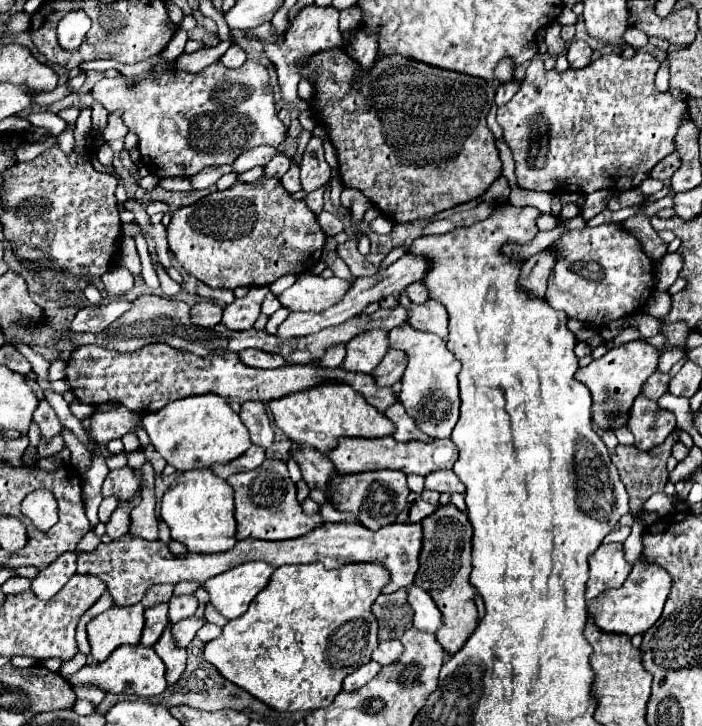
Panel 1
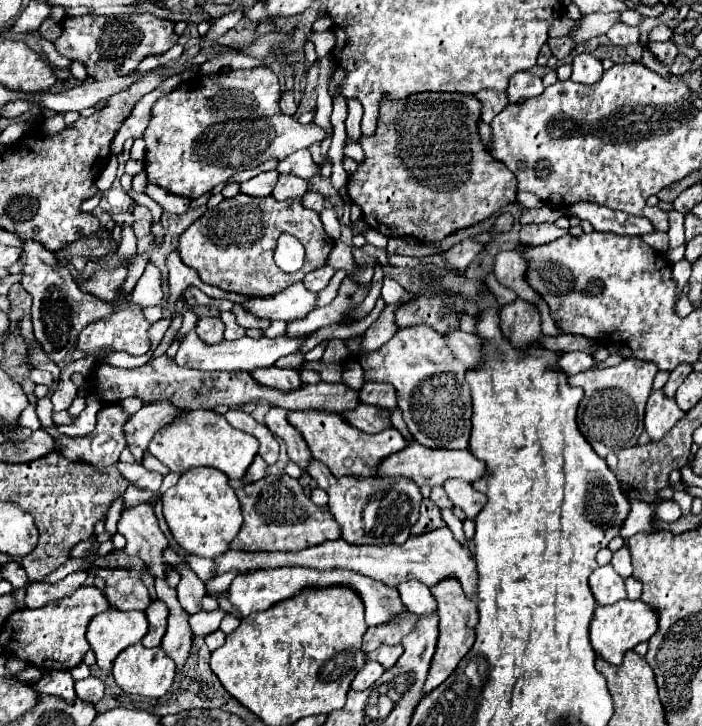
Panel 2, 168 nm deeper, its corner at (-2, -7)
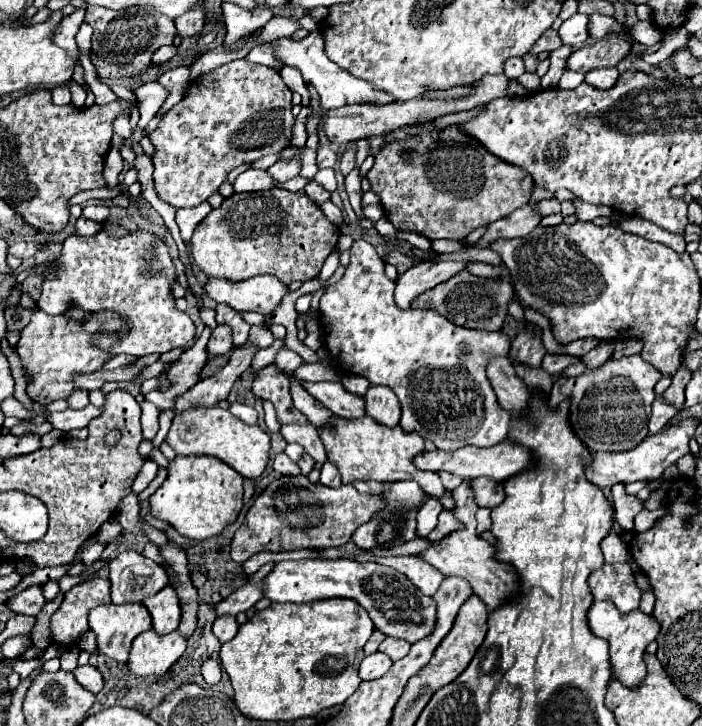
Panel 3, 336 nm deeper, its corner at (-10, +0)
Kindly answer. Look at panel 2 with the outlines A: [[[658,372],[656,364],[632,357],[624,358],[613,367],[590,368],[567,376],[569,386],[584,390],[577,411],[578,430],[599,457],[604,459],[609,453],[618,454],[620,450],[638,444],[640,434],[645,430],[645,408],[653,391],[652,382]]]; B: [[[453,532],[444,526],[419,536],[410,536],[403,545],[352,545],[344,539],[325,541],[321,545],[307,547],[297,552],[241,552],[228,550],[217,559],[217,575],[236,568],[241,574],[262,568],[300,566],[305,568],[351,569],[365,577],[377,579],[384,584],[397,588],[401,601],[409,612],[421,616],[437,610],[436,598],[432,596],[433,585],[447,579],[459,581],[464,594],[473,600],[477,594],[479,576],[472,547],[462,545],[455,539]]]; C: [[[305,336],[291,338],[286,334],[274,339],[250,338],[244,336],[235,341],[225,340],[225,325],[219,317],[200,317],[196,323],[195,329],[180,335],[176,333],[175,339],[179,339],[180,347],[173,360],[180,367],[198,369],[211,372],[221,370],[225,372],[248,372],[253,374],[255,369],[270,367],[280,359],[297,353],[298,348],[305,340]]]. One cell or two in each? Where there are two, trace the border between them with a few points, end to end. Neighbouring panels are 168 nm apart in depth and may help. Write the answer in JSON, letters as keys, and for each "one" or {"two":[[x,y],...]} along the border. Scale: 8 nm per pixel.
{"A":"one","B":{"two":[[397,587],[402,581],[413,578],[423,581],[430,588]]},"C":{"two":[[195,329],[195,332],[208,344],[216,344],[222,339],[224,340]]}}

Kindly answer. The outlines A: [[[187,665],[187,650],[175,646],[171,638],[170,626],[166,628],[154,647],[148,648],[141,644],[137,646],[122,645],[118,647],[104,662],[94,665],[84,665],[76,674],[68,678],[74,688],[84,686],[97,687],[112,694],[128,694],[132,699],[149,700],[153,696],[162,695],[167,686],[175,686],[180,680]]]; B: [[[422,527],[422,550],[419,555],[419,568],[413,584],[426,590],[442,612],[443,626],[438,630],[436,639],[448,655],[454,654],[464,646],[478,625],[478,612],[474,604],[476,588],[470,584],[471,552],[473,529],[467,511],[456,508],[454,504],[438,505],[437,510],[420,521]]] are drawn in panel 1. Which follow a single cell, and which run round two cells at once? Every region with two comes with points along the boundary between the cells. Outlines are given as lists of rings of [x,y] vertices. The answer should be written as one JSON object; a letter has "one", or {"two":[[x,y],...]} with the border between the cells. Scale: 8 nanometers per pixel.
{"A":{"two":[[153,647],[164,665],[164,678],[167,685]]},"B":"one"}

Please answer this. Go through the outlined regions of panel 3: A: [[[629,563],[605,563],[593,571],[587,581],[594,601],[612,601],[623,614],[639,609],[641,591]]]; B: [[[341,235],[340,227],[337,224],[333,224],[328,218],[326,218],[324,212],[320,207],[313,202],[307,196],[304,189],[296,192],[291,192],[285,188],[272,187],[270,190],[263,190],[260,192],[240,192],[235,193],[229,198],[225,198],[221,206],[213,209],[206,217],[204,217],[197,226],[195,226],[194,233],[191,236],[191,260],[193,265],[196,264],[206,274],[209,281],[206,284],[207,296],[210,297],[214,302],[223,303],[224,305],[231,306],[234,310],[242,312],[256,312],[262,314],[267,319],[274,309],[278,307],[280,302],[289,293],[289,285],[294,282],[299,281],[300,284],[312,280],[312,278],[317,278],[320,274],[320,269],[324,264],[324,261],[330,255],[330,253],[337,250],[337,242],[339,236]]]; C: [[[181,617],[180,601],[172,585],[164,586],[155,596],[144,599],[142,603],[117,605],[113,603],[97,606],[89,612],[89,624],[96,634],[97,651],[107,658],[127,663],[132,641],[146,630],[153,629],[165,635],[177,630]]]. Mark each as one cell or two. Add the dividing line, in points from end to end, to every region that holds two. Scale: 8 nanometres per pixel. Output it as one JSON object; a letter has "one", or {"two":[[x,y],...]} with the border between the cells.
{"A":"one","B":{"two":[[209,278],[218,277],[233,281],[267,273],[288,285]]},"C":{"two":[[143,603],[151,618],[152,628]]}}

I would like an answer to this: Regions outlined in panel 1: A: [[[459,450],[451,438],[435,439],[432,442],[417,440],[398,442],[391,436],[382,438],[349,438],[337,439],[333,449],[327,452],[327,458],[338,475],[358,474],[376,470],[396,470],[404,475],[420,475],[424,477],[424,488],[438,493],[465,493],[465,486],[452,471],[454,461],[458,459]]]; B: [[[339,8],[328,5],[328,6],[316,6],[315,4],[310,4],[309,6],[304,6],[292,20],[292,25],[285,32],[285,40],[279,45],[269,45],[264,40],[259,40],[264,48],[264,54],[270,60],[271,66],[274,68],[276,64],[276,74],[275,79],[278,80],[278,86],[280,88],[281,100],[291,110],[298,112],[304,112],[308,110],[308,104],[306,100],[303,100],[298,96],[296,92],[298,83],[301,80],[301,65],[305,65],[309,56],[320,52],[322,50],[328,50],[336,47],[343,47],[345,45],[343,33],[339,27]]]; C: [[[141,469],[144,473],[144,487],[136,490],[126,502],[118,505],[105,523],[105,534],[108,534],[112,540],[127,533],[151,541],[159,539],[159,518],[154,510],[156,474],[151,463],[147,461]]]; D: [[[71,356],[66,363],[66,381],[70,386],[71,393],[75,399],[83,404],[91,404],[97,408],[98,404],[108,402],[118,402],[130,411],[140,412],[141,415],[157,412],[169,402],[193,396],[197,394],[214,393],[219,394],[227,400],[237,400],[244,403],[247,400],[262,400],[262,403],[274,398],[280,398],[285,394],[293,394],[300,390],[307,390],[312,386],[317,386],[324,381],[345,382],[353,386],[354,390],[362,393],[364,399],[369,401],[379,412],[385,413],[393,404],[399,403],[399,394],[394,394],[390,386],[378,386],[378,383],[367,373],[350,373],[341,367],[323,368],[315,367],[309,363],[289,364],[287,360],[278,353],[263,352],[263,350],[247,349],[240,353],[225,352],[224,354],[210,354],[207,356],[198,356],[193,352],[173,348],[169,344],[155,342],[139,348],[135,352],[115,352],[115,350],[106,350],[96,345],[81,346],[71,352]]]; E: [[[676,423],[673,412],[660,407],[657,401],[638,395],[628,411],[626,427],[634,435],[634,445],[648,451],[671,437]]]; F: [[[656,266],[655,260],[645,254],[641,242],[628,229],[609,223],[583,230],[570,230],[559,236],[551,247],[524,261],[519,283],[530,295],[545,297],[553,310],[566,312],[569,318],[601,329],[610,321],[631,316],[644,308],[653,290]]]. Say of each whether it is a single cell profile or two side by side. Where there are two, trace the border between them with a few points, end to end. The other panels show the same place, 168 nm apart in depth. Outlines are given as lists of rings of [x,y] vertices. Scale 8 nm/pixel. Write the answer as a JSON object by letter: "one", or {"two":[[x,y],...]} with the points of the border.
{"A":{"two":[[451,470],[434,470],[423,476]]},"B":"one","C":{"two":[[141,489],[141,500],[129,514],[129,532]]},"D":{"two":[[238,353],[239,359],[245,365],[252,367],[272,368],[286,363]]},"E":"one","F":{"two":[[552,245],[558,256],[546,280],[545,296]]}}

